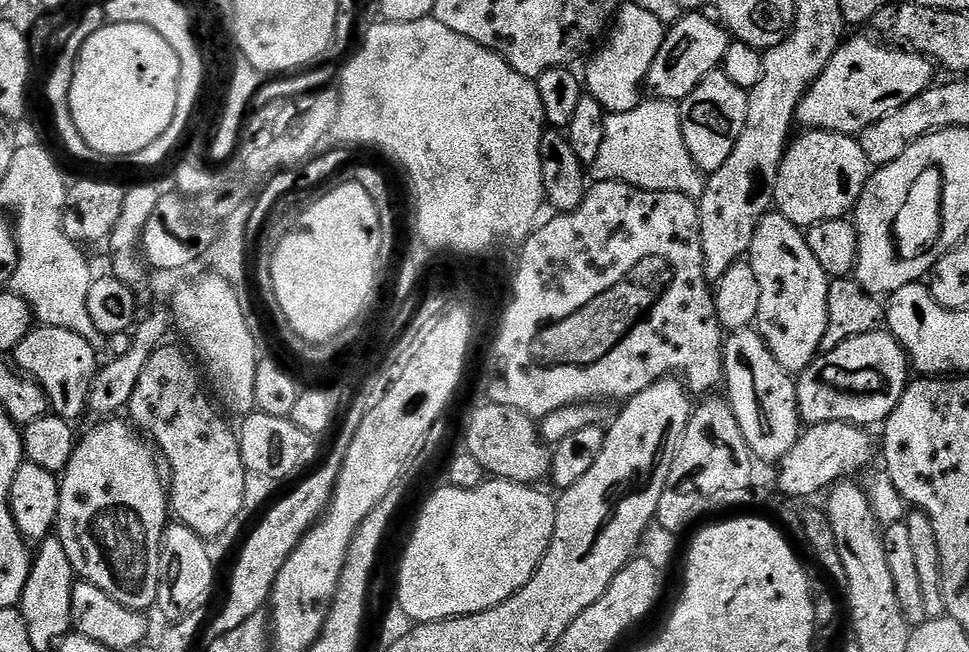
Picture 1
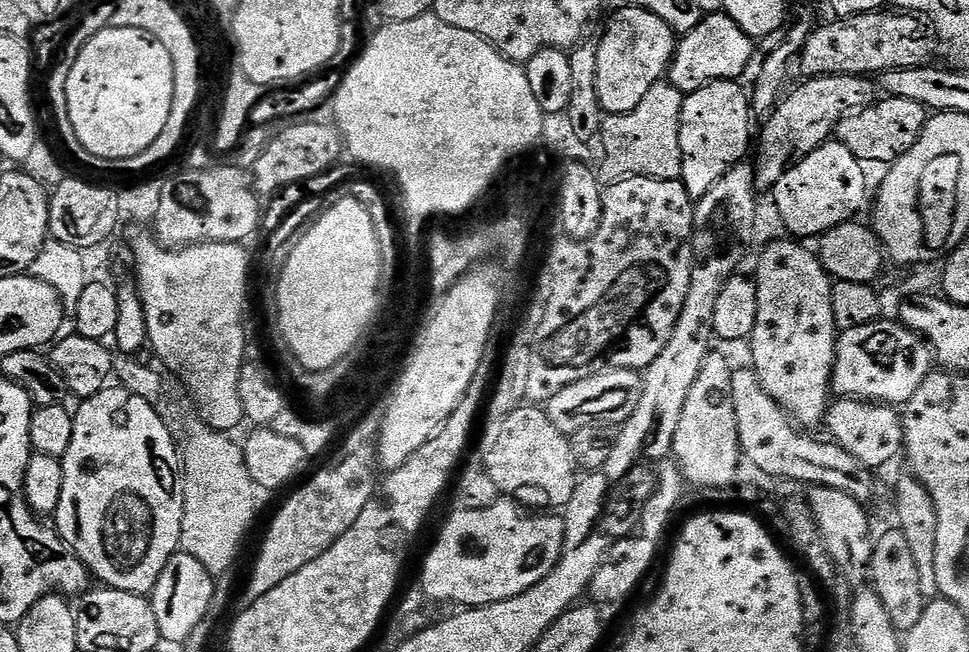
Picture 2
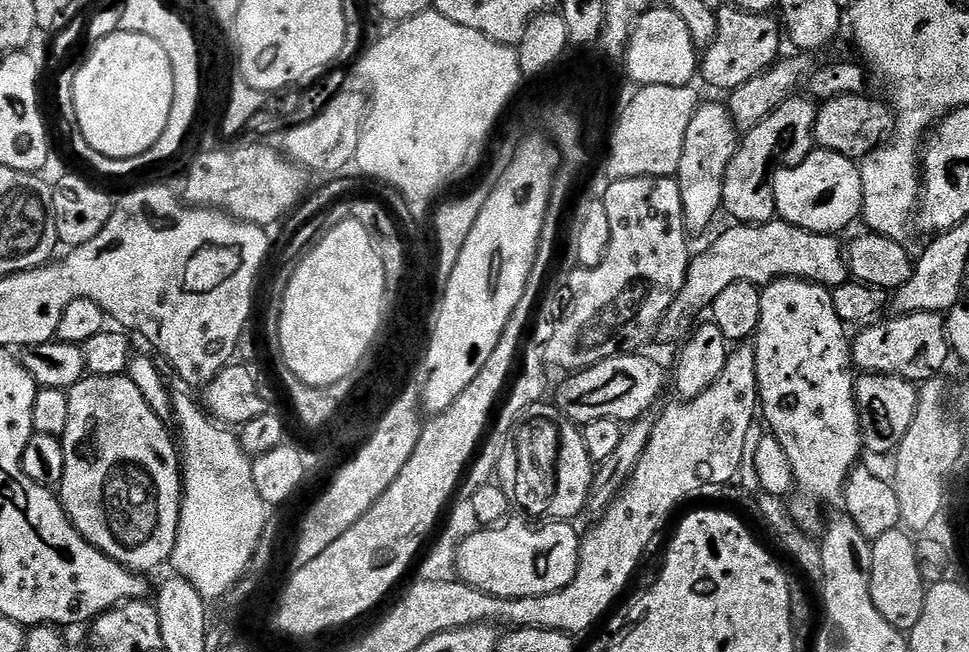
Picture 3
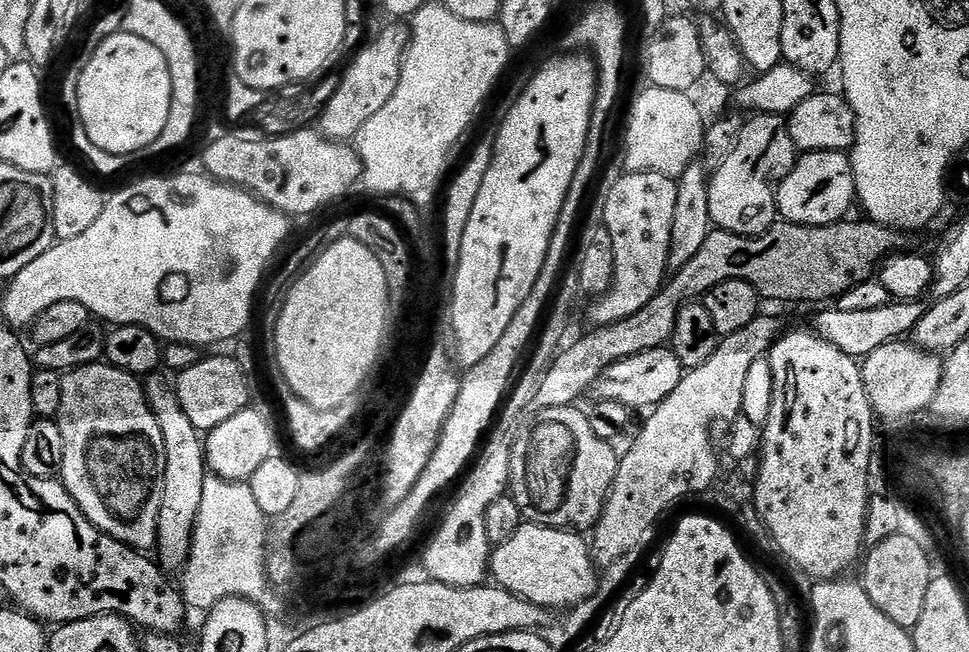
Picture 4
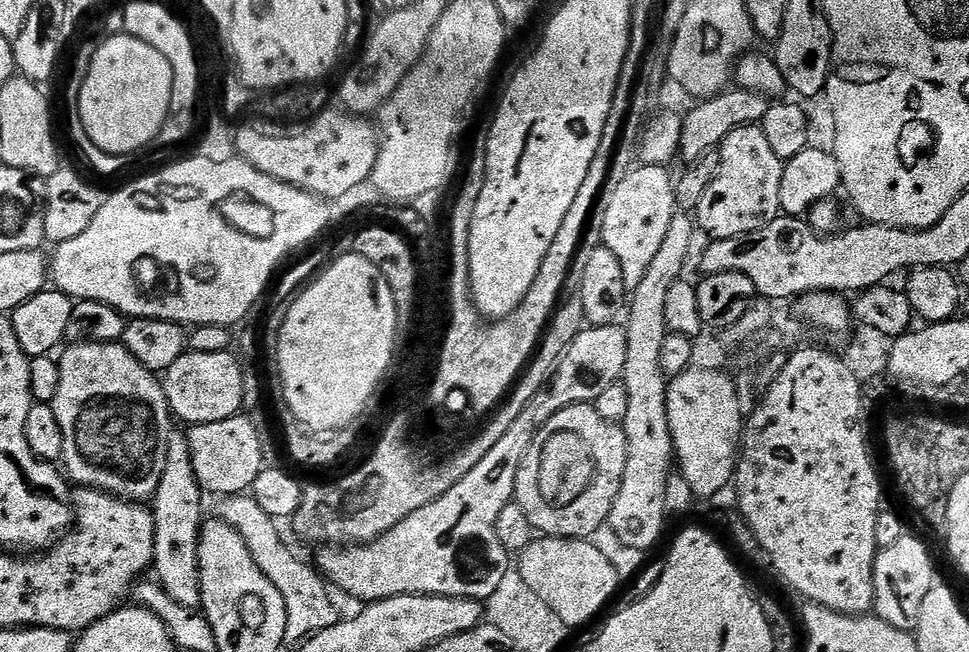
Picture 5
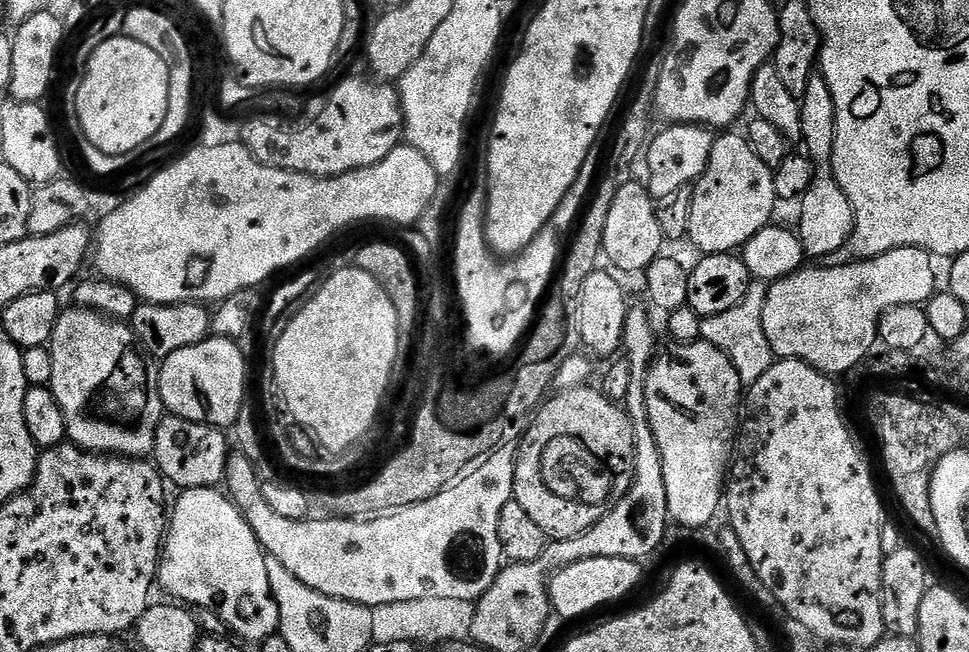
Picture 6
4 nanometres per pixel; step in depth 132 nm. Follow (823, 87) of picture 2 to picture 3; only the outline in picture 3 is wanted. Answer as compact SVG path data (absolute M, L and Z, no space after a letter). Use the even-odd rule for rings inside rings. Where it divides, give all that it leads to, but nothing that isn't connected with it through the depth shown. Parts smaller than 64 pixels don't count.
M793 94L788 97L778 110L771 112L754 130L743 133L739 141L734 158L726 170L726 182L724 183L724 207L725 213L733 216L733 221L741 224L766 224L769 220L777 219L776 203L774 202L774 190L770 183L770 177L775 169L793 168L803 162L814 150L814 137L812 131L816 125L817 105L807 95Z

